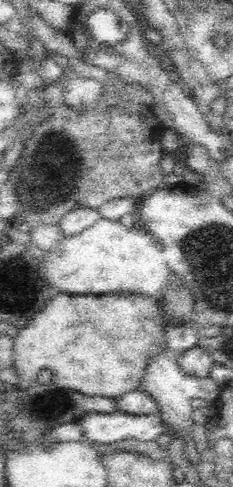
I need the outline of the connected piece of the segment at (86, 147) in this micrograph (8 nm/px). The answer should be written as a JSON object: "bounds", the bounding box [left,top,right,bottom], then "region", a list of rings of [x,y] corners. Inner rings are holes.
{"bounds":[16,70,167,225],"region":[[[109,70],[107,76],[99,97],[92,105],[81,109],[64,105],[54,107],[51,117],[40,123],[27,139],[27,147],[21,153],[21,159],[31,167],[29,173],[25,173],[29,177],[17,179],[16,194],[21,202],[17,223],[59,225],[61,217],[75,207],[99,209],[106,201],[122,197],[139,200],[161,187],[164,175],[159,163],[165,152],[161,146],[161,138],[167,127],[153,113],[148,94],[142,85],[125,81],[118,71]]]}

